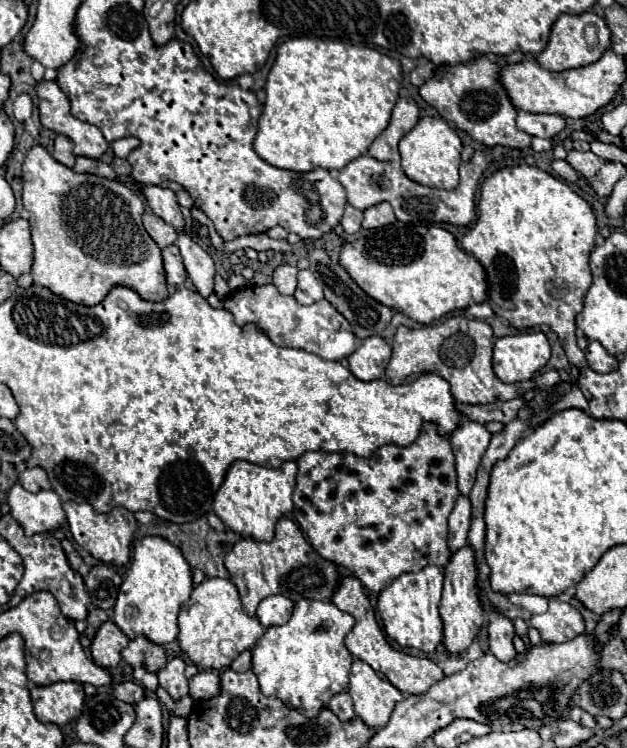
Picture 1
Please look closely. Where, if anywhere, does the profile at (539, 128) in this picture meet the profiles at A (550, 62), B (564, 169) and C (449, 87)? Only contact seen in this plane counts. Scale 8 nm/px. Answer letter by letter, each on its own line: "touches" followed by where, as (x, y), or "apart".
A: apart
B: apart
C: touches (518, 127)

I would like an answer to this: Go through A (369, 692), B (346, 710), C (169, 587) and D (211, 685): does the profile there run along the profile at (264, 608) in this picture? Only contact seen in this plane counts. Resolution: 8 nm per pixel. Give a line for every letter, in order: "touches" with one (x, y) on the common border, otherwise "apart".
A: apart
B: apart
C: apart
D: apart

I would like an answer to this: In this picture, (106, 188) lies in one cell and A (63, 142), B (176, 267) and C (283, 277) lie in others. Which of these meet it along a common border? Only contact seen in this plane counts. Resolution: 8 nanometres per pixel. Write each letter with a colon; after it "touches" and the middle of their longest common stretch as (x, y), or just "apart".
A: touches (60, 162)
B: touches (164, 271)
C: apart

